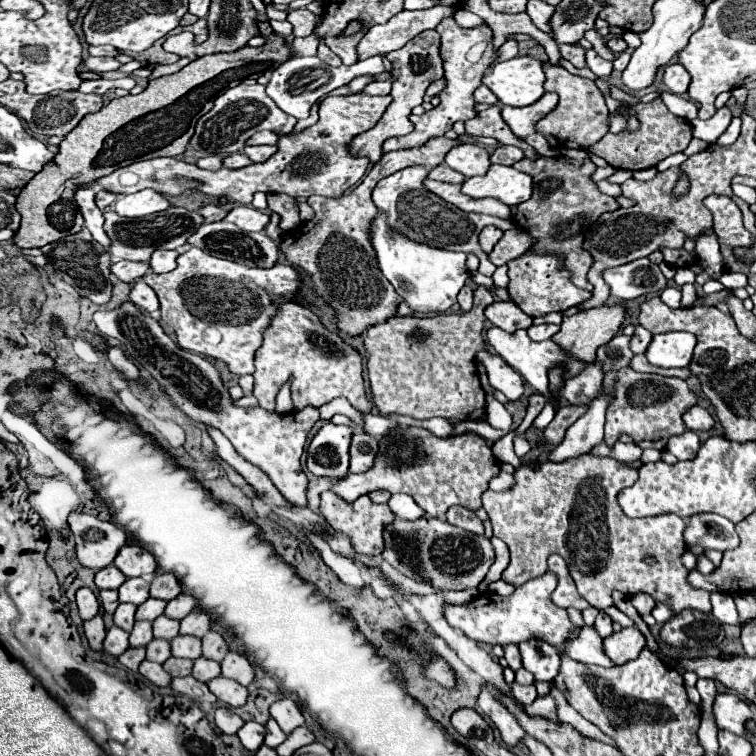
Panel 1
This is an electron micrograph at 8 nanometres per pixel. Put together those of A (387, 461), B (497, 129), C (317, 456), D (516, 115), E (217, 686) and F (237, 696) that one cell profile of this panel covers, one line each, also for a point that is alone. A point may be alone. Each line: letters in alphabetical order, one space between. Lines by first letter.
A
B
C
D
E F

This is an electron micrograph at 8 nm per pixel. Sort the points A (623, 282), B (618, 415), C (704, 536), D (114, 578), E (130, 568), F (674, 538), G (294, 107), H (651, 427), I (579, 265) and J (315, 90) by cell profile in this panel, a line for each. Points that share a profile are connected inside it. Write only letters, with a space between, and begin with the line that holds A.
A
B H
C
D
E
F
G J
I

